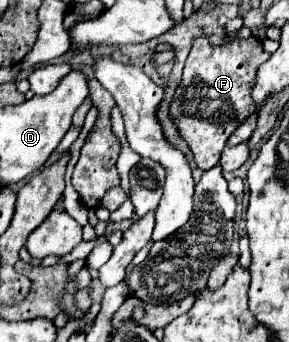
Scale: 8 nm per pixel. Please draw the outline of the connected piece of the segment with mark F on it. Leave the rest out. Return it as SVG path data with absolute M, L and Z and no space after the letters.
M203 37L193 39L183 71L183 81L171 103L171 115L179 133L187 139L199 169L207 171L215 167L229 135L249 115L255 113L257 105L251 97L251 89L255 85L259 65L267 59L269 53L263 49L261 39L257 37L239 39L219 47L213 47Z

